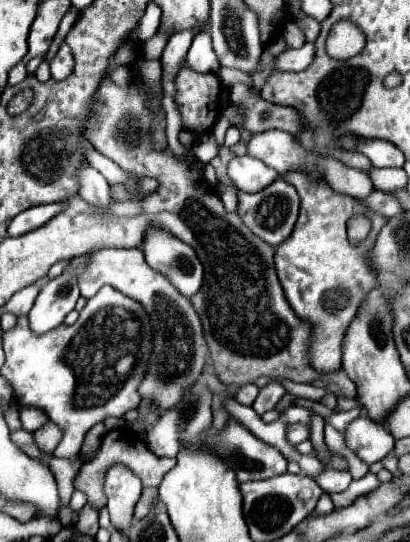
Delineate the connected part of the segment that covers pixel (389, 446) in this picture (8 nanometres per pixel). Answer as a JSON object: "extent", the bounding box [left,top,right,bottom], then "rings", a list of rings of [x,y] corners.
{"extent":[344,418,394,464],"rings":[[[356,418],[344,432],[346,446],[366,464],[384,460],[394,450],[394,436],[370,418]]]}

